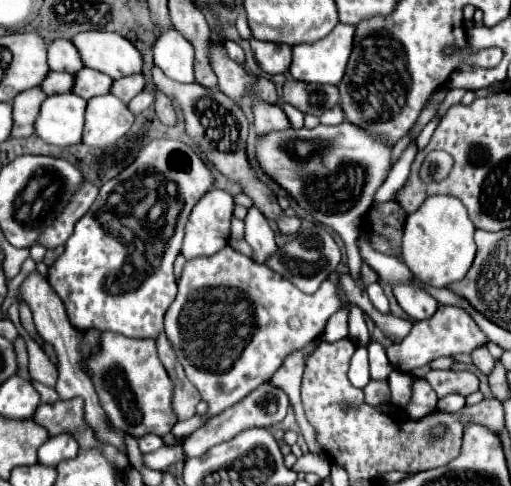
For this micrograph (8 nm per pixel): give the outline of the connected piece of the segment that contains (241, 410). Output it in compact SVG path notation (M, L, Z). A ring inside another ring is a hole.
M270 381L260 385L258 389L254 389L250 395L246 395L242 401L238 401L236 405L228 407L226 411L222 411L220 415L208 419L200 429L196 429L184 443L184 451L186 451L186 457L198 457L202 453L206 453L210 447L222 443L222 441L228 441L232 439L236 433L240 431L246 431L246 429L252 429L252 427L272 427L276 423L280 423L284 417L286 417L286 411L290 407L290 401L288 401L288 395L284 395L282 389L278 389L276 385L272 385Z

